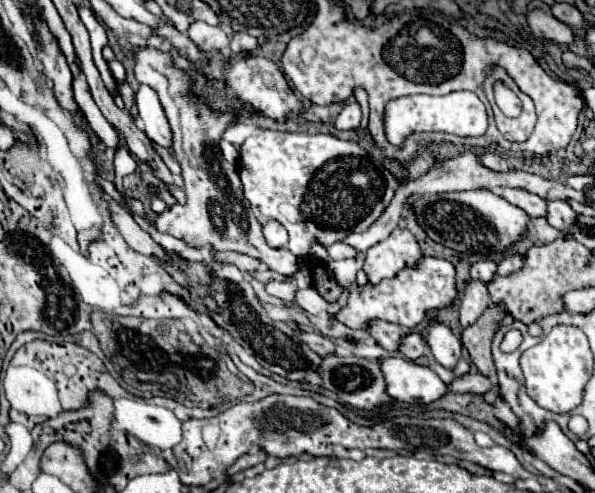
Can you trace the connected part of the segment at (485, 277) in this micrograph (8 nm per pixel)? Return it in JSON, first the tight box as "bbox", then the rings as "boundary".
{"bbox":[470,261,496,283],"boundary":[[[478,261],[472,265],[472,271],[470,271],[470,277],[472,279],[478,279],[482,283],[490,283],[496,275],[496,263],[494,261]]]}

